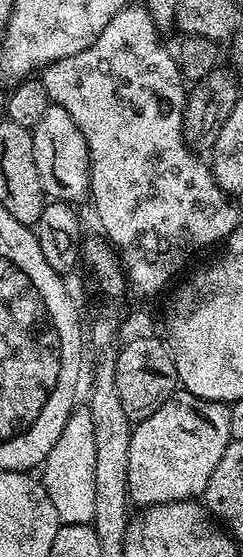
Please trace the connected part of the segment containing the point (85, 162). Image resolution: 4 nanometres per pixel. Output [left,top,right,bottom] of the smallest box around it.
[31,104,91,203]

